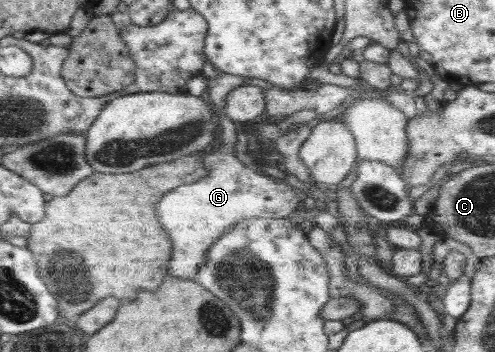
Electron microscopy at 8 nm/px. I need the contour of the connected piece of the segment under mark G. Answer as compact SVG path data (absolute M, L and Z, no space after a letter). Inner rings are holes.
M202 72L200 75L207 80L209 98L219 113L218 124L223 130L223 146L205 155L205 166L209 168L205 177L193 184L175 187L175 190L167 192L155 204L157 220L172 245L168 275L193 280L198 267L204 264L205 252L215 243L215 240L229 232L233 225L243 219L255 217L283 219L290 211L297 208L301 200L297 196L297 190L287 182L277 180L265 172L262 174L252 166L245 166L233 154L229 154L227 144L235 143L237 132L234 123L225 116L225 98L232 87L237 88L245 84L249 76L235 74L230 77L227 73L222 73L213 78Z

